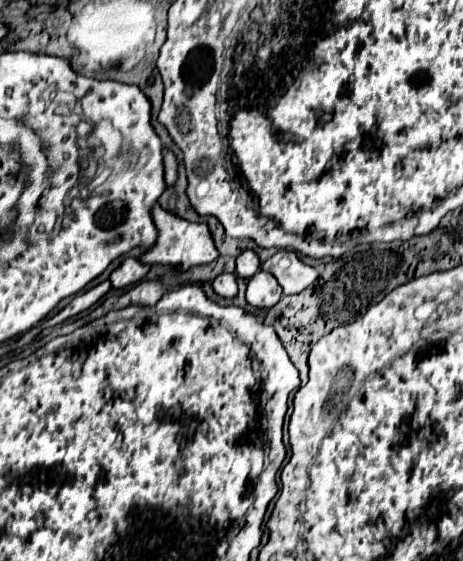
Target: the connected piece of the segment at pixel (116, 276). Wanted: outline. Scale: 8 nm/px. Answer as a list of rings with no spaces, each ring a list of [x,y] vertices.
[[[125,258],[123,264],[111,274],[111,284],[113,284],[115,290],[123,290],[127,286],[141,282],[147,272],[149,272],[149,266],[141,264],[135,258]]]

